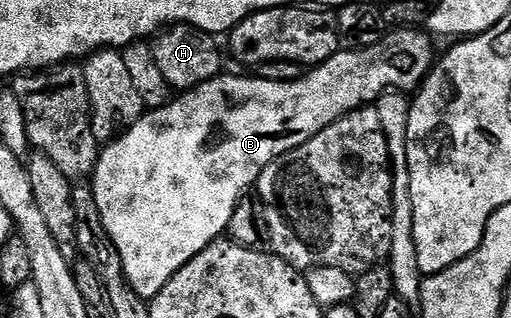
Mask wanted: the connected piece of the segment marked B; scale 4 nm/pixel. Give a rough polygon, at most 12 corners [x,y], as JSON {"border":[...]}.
{"border":[[392,29],[296,81],[221,73],[145,110],[90,186],[150,301],[266,165],[419,88]]}

